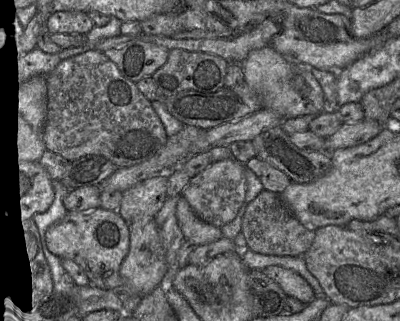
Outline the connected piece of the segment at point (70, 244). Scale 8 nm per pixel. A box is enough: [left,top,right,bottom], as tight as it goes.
[43,207,130,291]

